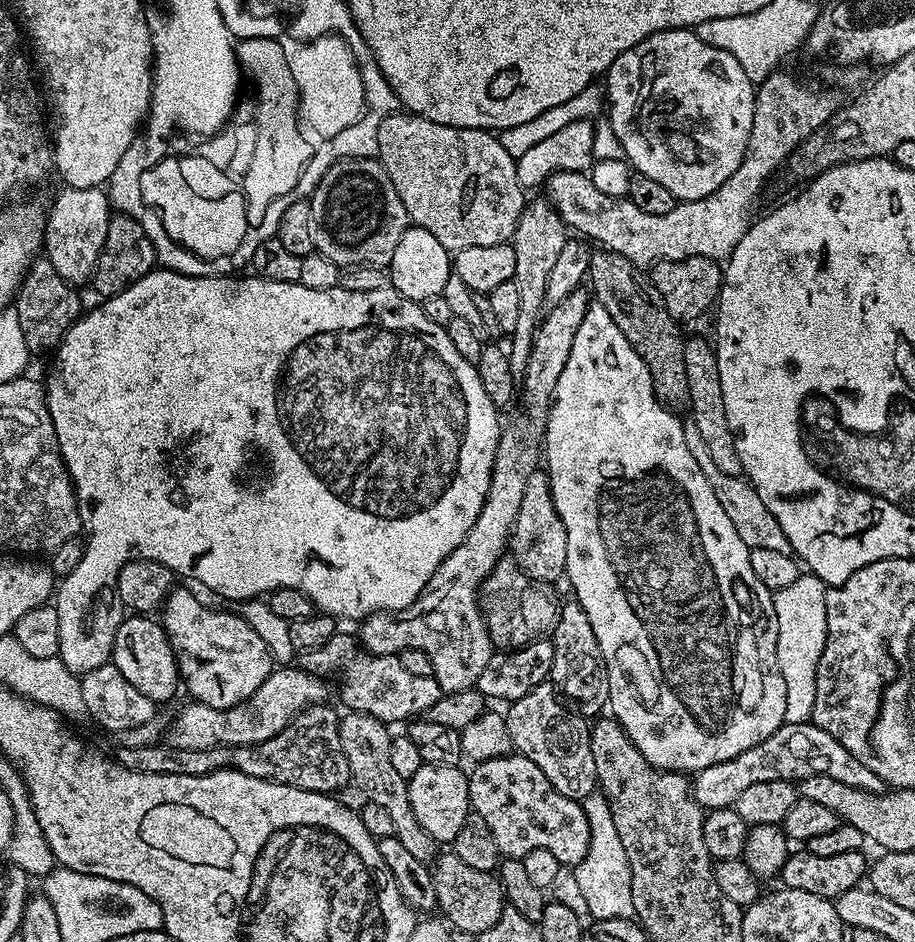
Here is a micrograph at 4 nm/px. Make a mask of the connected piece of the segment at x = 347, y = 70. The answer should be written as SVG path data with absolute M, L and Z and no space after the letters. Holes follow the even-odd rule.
M330 35L303 42L293 50L290 59L290 72L298 81L297 92L304 92L304 124L308 124L308 132L312 132L316 140L334 138L334 134L360 120L366 111L362 75L356 76L352 56L348 56L348 48L344 48L340 40ZM328 108L337 108L340 112L328 112Z

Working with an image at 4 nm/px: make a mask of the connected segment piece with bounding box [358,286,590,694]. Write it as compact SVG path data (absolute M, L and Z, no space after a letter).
M581 286L562 302L549 307L541 319L522 377L524 413L514 417L509 424L507 421L500 429L490 490L478 514L478 522L470 528L470 534L466 534L460 545L441 562L423 594L413 604L397 612L375 612L364 617L359 625L359 643L363 651L373 656L398 654L407 648L425 652L432 663L432 675L436 677L441 693L475 688L478 674L482 674L486 662L490 662L492 657L494 645L484 614L480 611L480 585L505 555L512 529L516 527L518 506L522 506L526 482L530 474L541 467L544 431L548 428L548 414L558 378L562 378L562 370L566 370L566 358L570 358L574 334L578 334L578 326L582 326L582 318L586 318L589 307L589 289Z

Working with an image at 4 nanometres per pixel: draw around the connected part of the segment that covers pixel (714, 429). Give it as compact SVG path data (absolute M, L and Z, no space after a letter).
M700 336L694 337L693 340L692 337L685 339L684 349L686 350L686 382L690 385L687 405L692 408L690 423L698 426L698 434L702 434L702 439L706 441L714 466L718 466L722 474L741 475L744 467L742 458L738 458L736 435L730 430L730 422L726 418L726 406L722 398L722 378L718 378L716 349Z

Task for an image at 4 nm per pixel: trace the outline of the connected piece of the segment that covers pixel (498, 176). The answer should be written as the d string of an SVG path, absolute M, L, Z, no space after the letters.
M400 115L387 116L382 122L376 156L390 182L394 182L394 190L398 190L402 206L406 206L409 221L417 228L430 230L453 253L466 246L494 246L511 241L526 207L526 189L518 182L516 157L506 154L499 139L483 128L442 126L421 116Z

